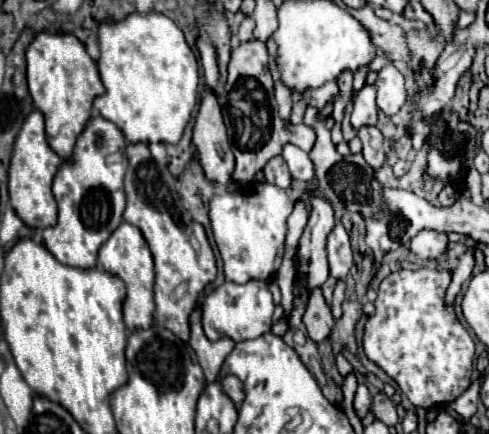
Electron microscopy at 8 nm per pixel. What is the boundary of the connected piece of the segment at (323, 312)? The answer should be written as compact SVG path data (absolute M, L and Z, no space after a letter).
M315 288L309 294L309 304L307 304L307 310L303 316L303 324L307 326L309 338L315 342L323 342L331 334L333 314L319 288Z

